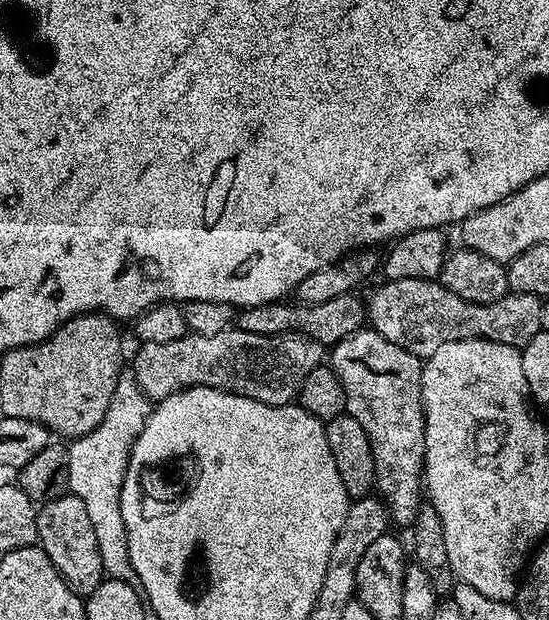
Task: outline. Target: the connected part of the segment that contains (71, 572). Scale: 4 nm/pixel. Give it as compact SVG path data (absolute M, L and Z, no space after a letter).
M66 493L44 504L37 512L37 543L42 551L47 553L51 565L65 579L65 584L70 587L77 595L87 597L99 589L102 579L106 578L103 569L103 557L99 557L99 541L95 541L95 528L91 525L91 516L87 513L83 501L71 493Z

